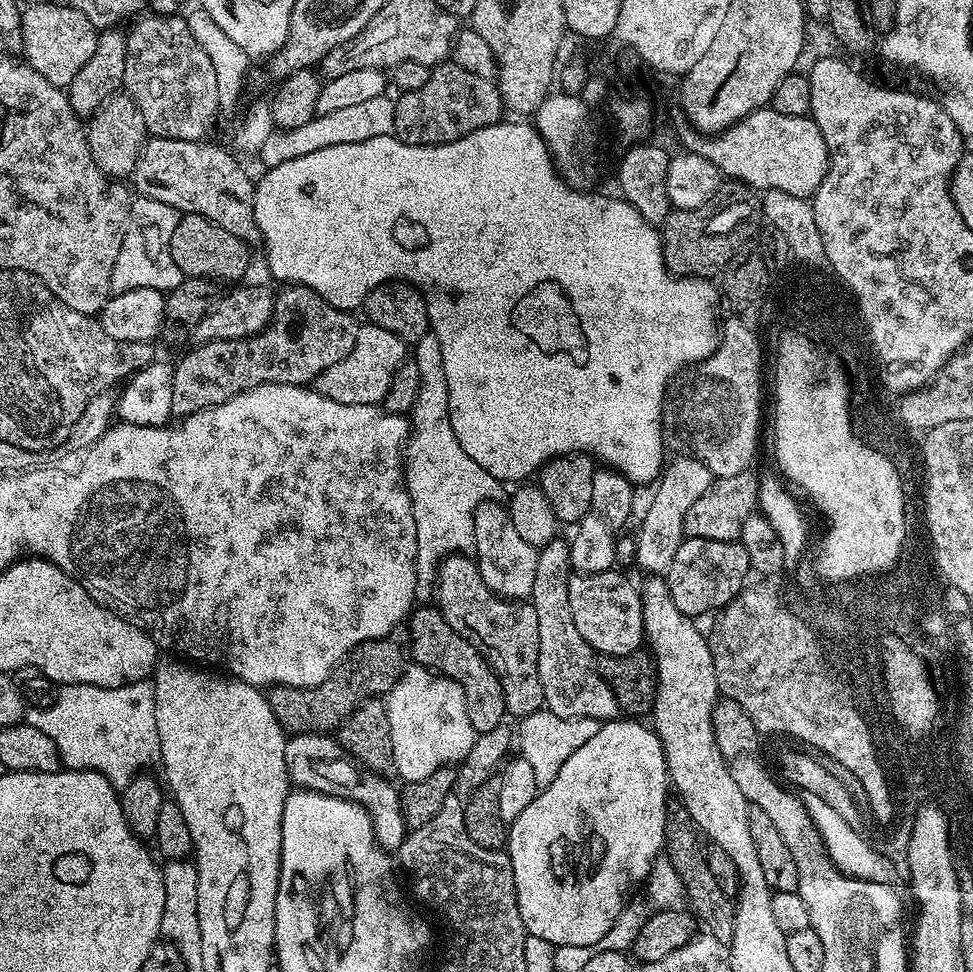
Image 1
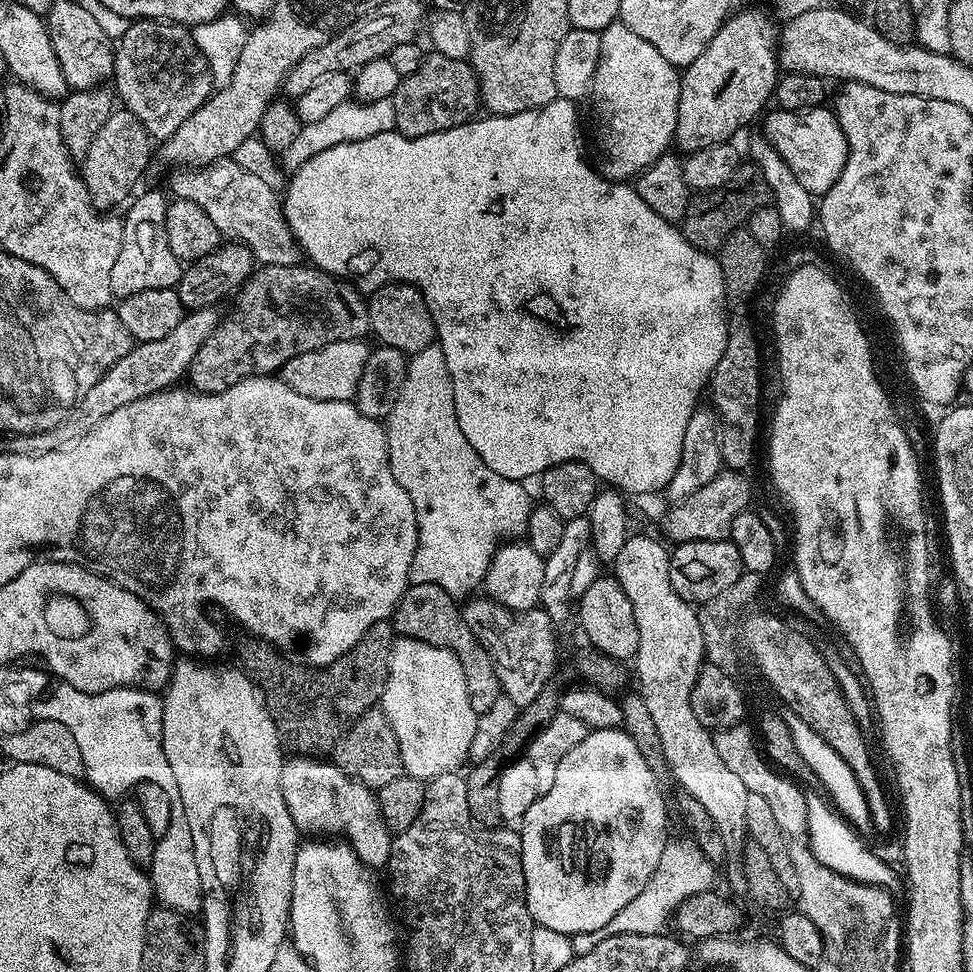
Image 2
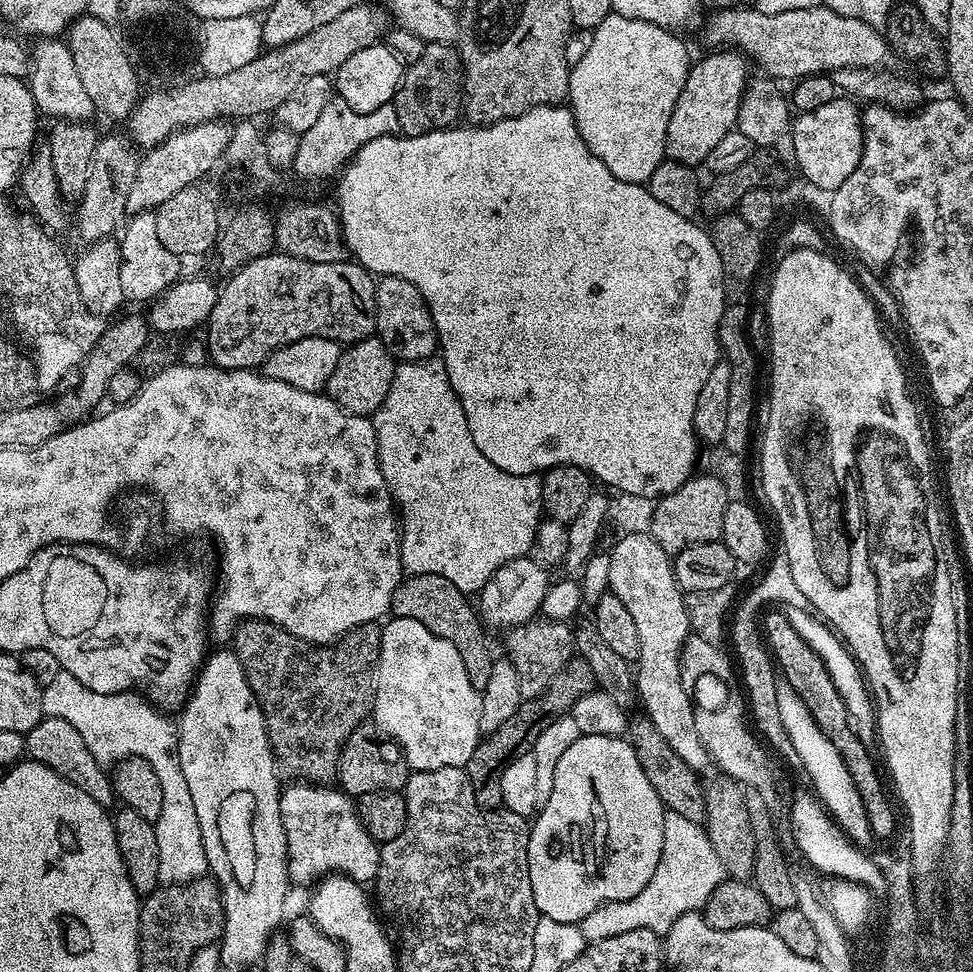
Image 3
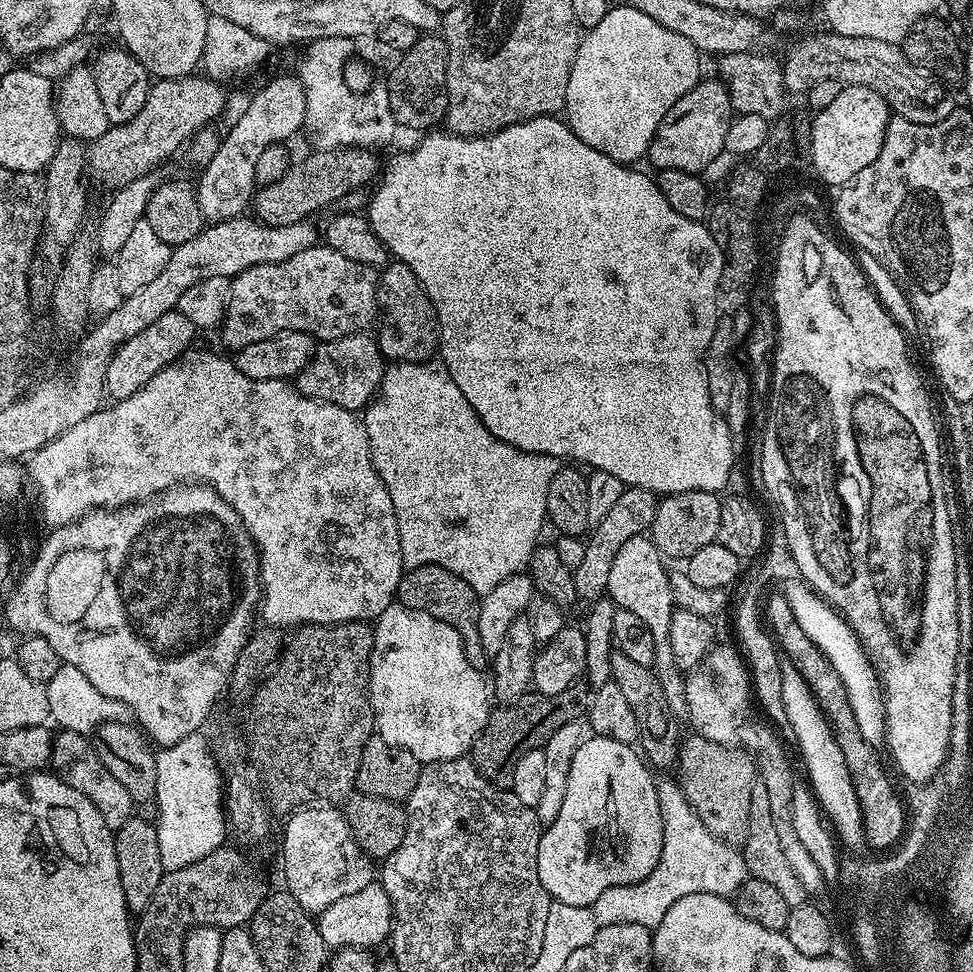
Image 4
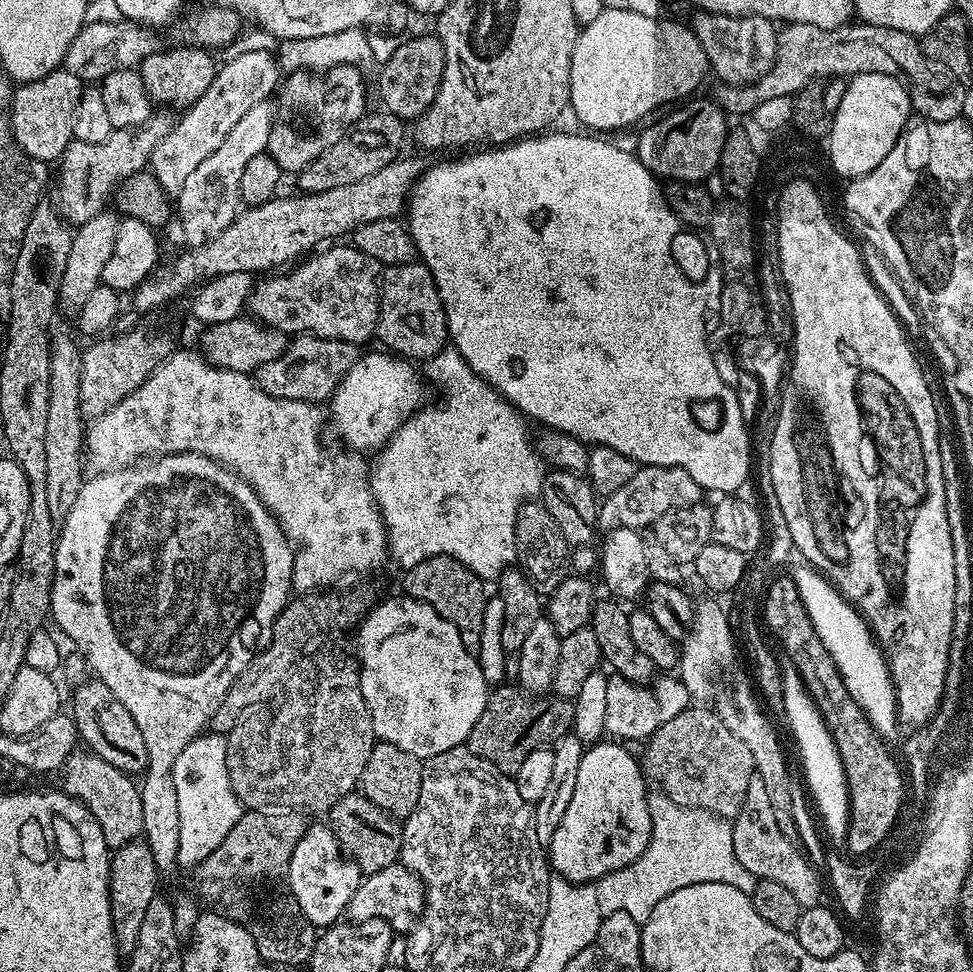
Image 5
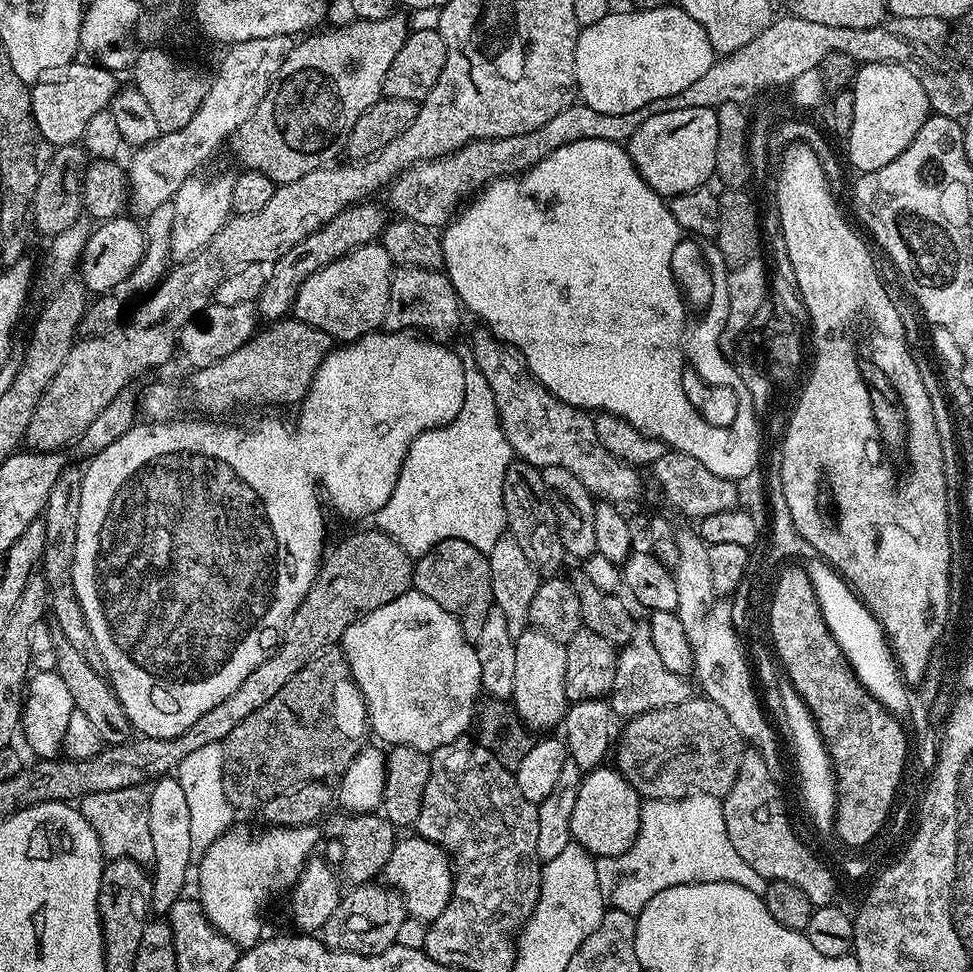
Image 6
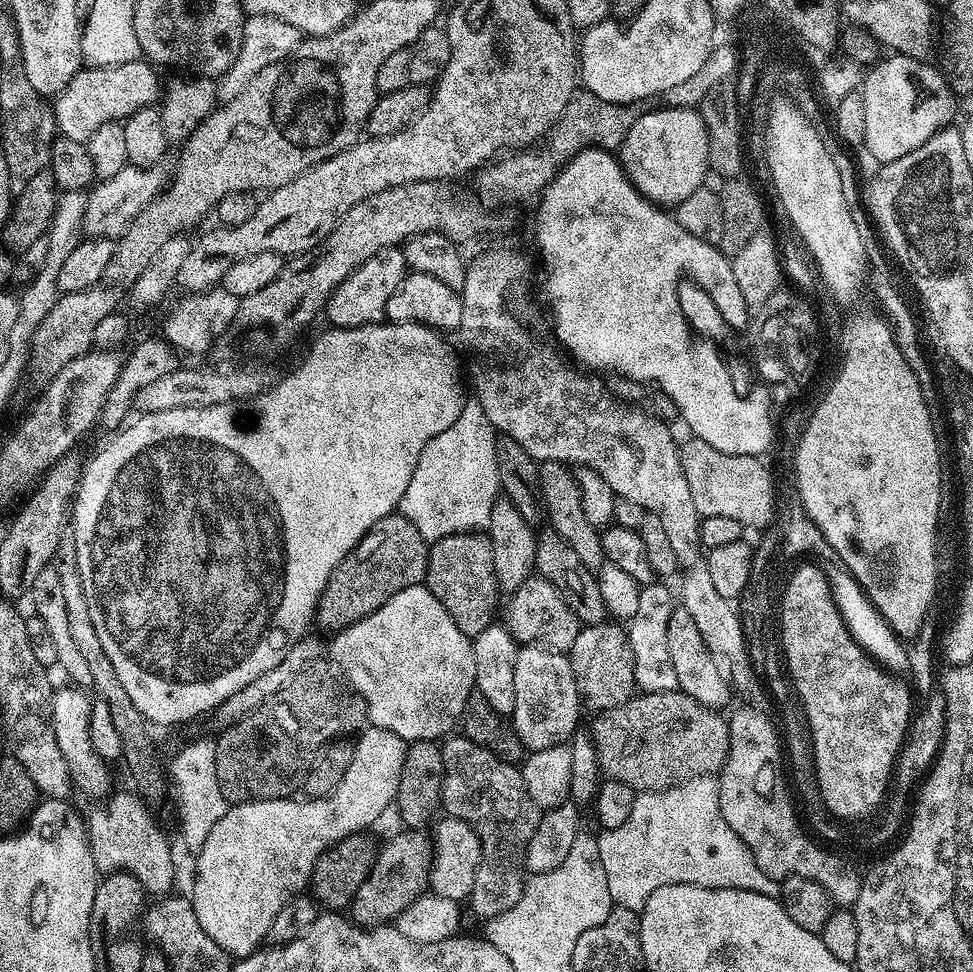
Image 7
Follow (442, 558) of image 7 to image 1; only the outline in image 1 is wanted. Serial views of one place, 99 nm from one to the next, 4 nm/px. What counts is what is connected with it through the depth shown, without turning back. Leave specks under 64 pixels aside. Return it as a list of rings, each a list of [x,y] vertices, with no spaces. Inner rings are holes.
[[[413,607],[406,621],[411,659],[423,668],[431,668],[439,675],[449,676],[458,682],[458,686],[462,686],[462,694],[466,698],[466,714],[470,714],[470,726],[474,726],[478,734],[494,730],[494,726],[505,723],[506,702],[502,694],[502,682],[491,664],[462,632],[454,630],[454,626],[446,622],[439,608],[420,607]]]

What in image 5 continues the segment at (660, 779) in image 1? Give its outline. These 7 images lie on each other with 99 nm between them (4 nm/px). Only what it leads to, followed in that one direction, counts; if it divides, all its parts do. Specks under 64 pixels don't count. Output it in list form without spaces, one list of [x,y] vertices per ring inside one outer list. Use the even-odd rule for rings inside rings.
[[[599,742],[585,751],[582,762],[578,766],[578,779],[574,785],[574,794],[570,797],[570,806],[566,806],[566,814],[562,814],[562,822],[558,822],[558,830],[554,830],[554,838],[546,846],[550,857],[550,868],[557,877],[569,884],[592,884],[601,880],[614,870],[622,870],[622,866],[630,866],[648,848],[652,837],[650,822],[650,806],[648,797],[650,789],[644,785],[645,773],[642,764],[627,752],[620,742]]]

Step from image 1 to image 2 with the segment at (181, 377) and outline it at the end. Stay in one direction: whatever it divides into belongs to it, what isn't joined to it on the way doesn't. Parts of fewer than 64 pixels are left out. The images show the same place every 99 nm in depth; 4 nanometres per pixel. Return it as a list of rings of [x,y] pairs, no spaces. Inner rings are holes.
[[[263,265],[253,271],[235,297],[236,309],[221,319],[214,334],[210,334],[206,342],[202,342],[202,350],[194,354],[194,362],[188,368],[187,379],[195,391],[221,392],[234,386],[234,382],[251,376],[271,376],[279,373],[280,368],[298,354],[318,350],[330,342],[358,340],[369,335],[372,323],[365,293],[347,279],[322,272],[315,266],[304,267]]]

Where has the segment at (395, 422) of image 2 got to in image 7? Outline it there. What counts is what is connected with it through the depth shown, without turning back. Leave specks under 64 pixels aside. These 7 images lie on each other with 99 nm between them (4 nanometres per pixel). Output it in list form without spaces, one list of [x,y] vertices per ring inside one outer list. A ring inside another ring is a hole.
[[[472,398],[465,403],[454,426],[446,426],[442,434],[426,442],[398,509],[399,515],[414,522],[424,540],[435,542],[450,534],[487,529],[490,514],[502,492],[496,453],[497,435],[490,418],[486,418],[486,410],[482,410],[480,403]]]

